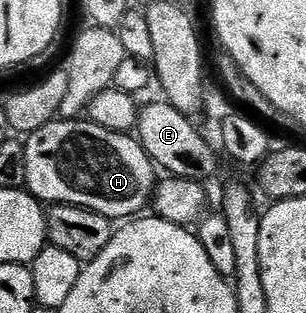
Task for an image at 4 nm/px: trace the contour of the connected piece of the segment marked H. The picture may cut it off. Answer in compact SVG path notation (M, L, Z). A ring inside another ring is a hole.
M59 117L44 125L44 129L36 129L25 144L28 157L25 190L43 204L83 207L112 221L126 221L141 216L154 198L156 164L133 134L112 133L82 117Z

